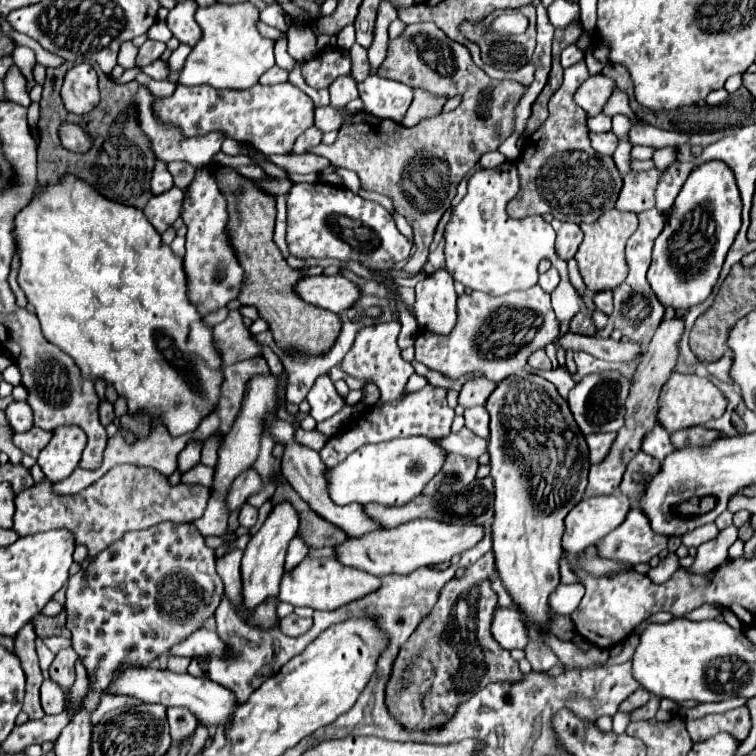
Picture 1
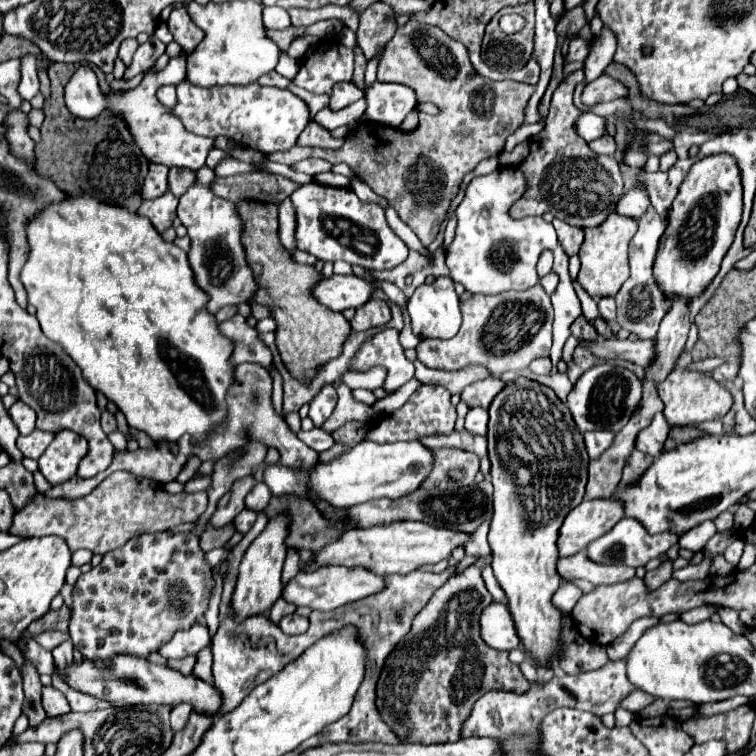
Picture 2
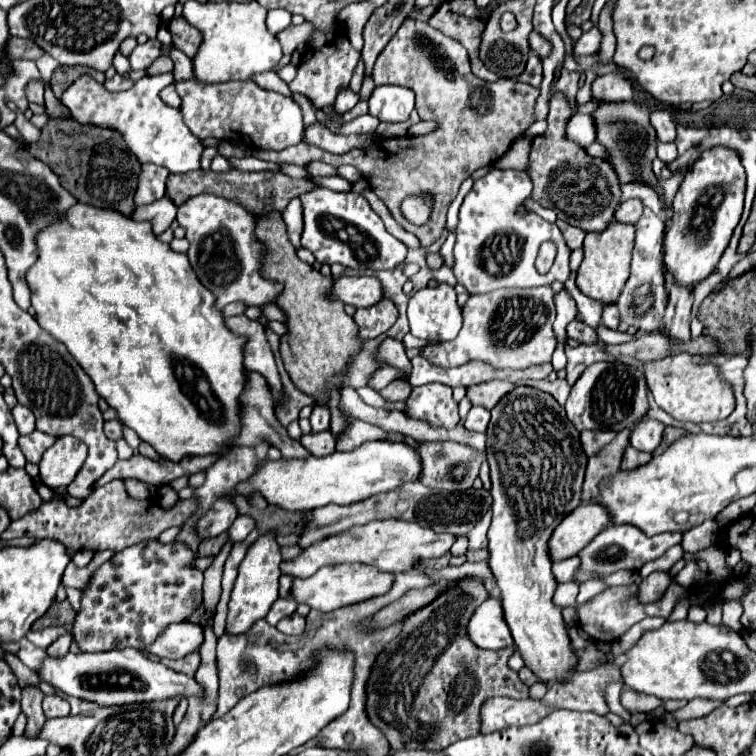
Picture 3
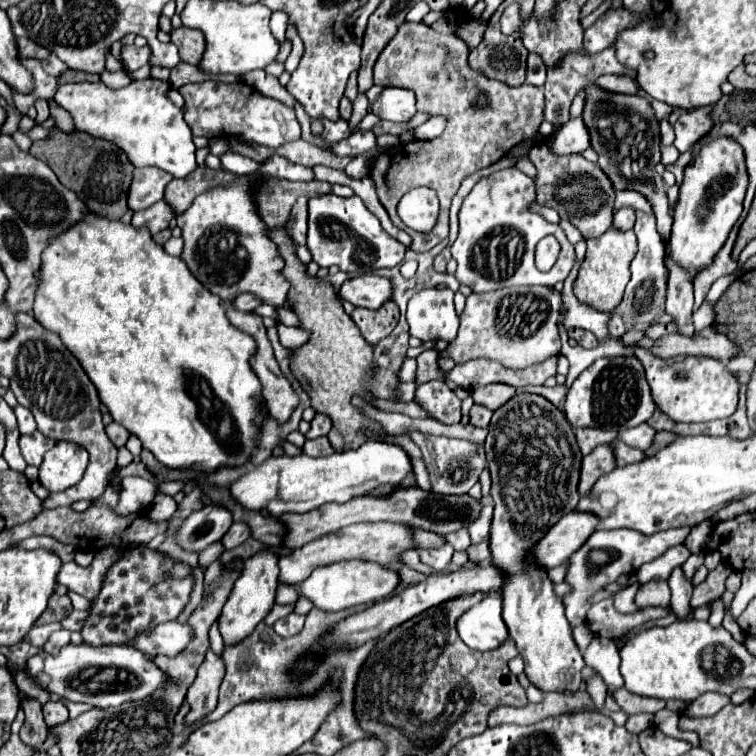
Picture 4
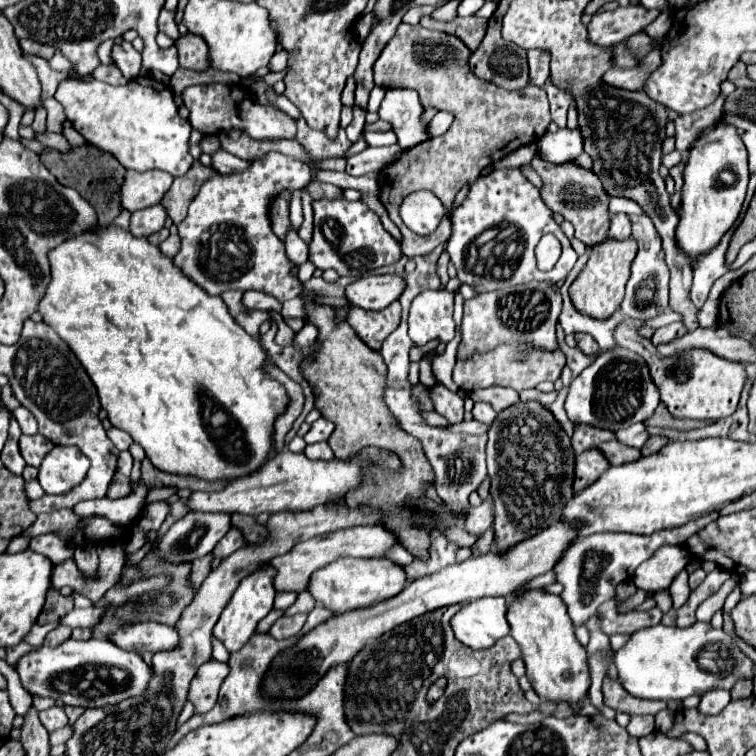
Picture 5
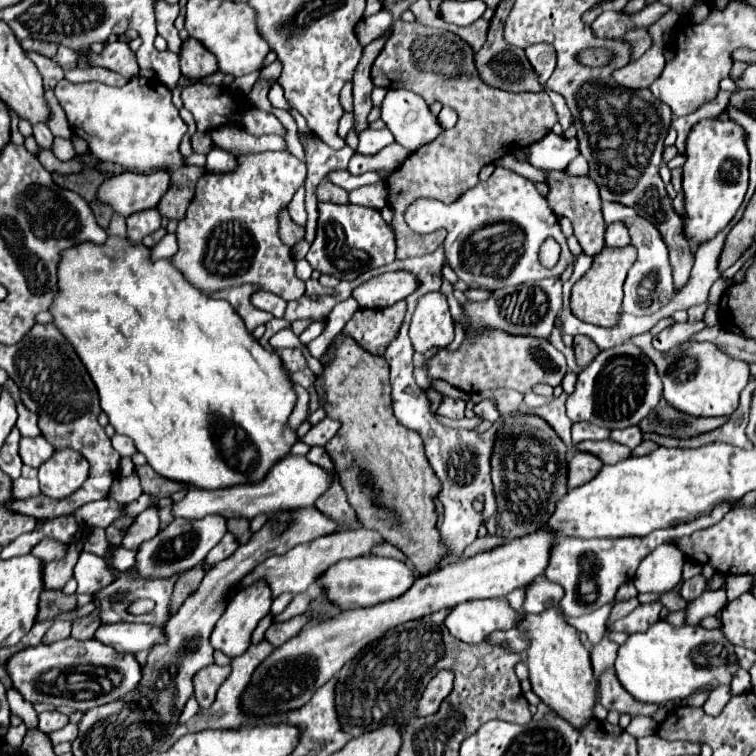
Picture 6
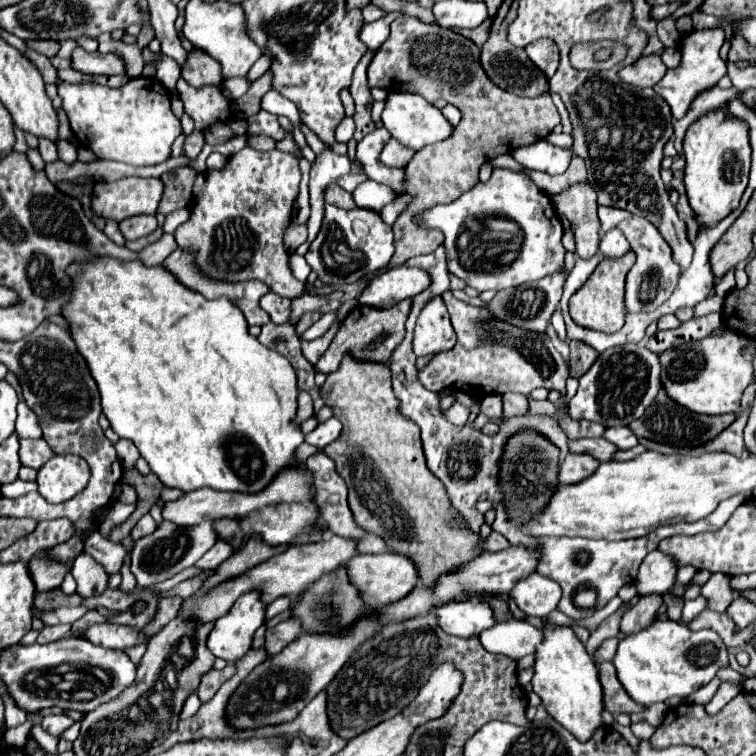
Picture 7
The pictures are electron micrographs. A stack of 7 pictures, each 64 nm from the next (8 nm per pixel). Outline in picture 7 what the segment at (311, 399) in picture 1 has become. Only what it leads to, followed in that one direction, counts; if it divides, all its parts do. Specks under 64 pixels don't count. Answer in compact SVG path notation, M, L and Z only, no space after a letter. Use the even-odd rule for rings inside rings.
M330 418L328 422L318 424L318 428L316 428L314 432L306 434L306 442L312 444L312 446L316 446L316 448L324 448L324 446L330 444L332 440L336 440L336 438L340 436L340 432L342 432L340 420Z

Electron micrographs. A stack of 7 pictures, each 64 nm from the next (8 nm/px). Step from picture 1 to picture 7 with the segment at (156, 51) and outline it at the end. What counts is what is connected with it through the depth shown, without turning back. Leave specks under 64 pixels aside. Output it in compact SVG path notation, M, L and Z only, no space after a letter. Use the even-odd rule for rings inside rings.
M80 46L74 48L70 56L70 68L88 74L88 76L110 76L110 74L126 74L124 62L114 54L100 54L92 52L88 54Z

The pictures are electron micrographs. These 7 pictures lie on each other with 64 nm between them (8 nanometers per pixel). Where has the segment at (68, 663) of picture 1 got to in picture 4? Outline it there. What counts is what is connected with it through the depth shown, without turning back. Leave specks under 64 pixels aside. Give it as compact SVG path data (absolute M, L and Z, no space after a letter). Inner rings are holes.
M58 630L58 632L54 632L54 634L50 634L50 638L46 640L46 644L44 644L44 650L46 652L58 652L62 646L66 646L70 642L70 632L68 630Z

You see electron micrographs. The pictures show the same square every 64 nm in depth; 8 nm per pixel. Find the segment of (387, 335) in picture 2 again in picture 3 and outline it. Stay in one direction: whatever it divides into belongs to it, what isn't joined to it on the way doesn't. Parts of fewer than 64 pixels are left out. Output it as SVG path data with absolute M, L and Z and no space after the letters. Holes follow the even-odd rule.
M386 338L384 344L380 346L378 356L380 356L380 360L384 360L384 362L390 364L390 366L396 366L396 368L402 368L402 370L410 372L410 360L406 358L404 346L402 346L398 340Z

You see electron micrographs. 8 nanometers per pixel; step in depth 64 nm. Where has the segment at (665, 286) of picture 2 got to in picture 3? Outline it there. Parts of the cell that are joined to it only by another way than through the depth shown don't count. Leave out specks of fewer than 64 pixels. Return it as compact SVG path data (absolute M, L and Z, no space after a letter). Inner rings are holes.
M716 146L704 150L700 158L688 166L684 182L674 198L672 226L664 236L664 270L680 286L694 286L710 276L728 246L744 208L746 176L740 156L732 148Z

